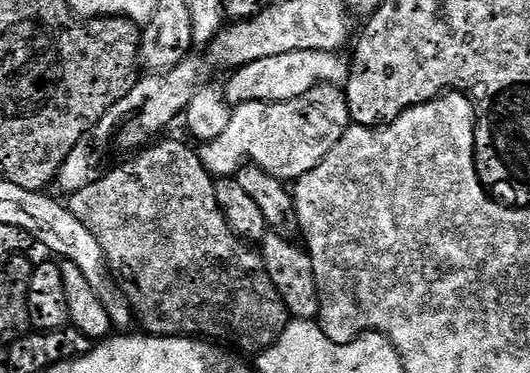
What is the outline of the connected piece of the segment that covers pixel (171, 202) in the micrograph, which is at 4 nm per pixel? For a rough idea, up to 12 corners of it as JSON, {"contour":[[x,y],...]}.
{"contour":[[201,153],[71,193],[141,329],[257,356],[292,321]]}

